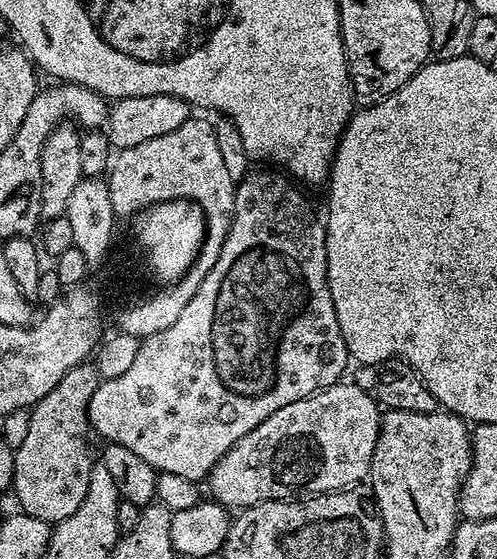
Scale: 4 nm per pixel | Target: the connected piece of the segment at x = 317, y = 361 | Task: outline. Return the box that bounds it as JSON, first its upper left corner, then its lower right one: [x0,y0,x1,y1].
[87,169,349,481]

